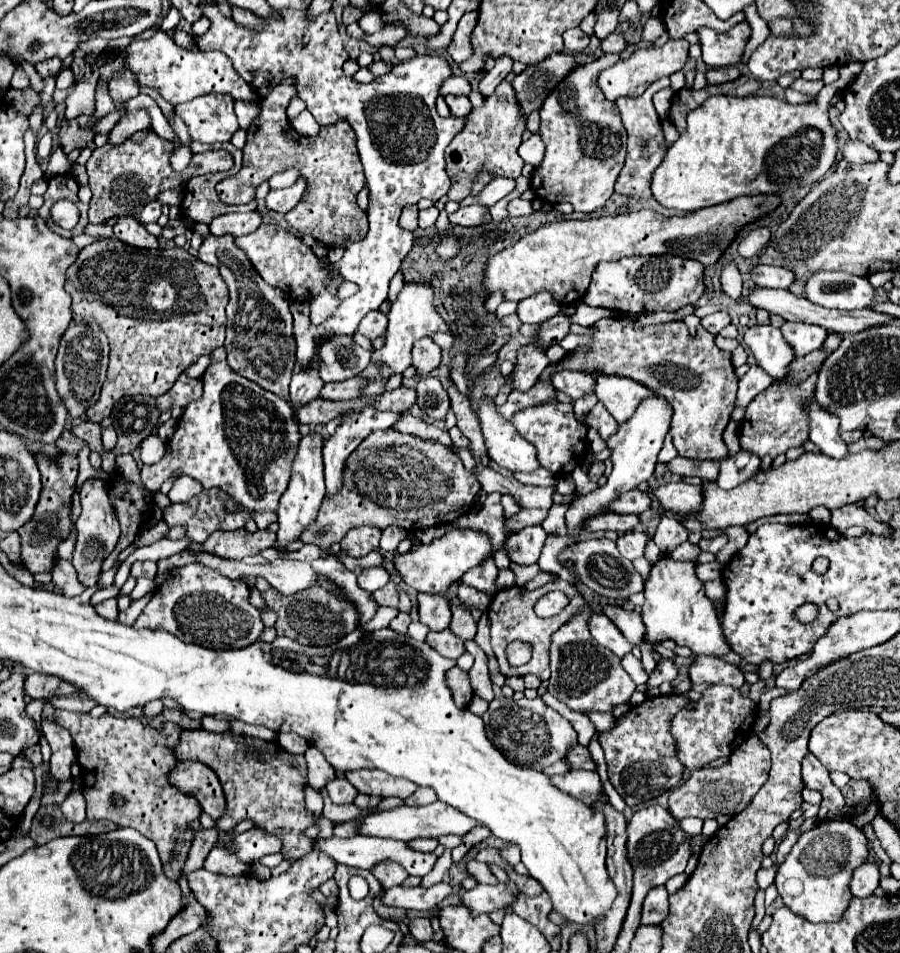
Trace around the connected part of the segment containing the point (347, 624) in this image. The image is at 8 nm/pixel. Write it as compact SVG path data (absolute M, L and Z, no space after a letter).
M258 577L256 579L256 589L260 591L260 595L266 603L266 609L270 609L278 615L278 621L274 625L278 635L296 639L302 645L332 645L332 643L338 643L342 637L346 637L348 633L352 633L360 625L360 617L358 617L358 611L354 609L354 605L336 597L336 593L326 591L320 585L314 585L306 591L302 591L302 593L284 597L272 585L268 585L266 579Z

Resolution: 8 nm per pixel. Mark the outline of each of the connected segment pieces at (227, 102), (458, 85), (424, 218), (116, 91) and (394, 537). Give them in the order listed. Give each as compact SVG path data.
M208 93L194 101L176 105L176 115L188 125L190 137L200 143L230 141L238 129L234 99L228 93Z
M454 75L450 79L446 79L446 85L442 85L442 95L448 93L458 93L458 95L470 95L472 85L464 75Z
M430 207L430 209L422 209L419 211L418 225L419 227L432 227L438 219L438 209Z
M120 69L118 75L108 83L110 95L116 99L128 99L128 97L136 97L140 93L140 85L138 85L138 77L134 71L130 69Z
M398 527L384 529L384 531L382 531L382 539L380 539L380 549L386 551L386 553L394 553L396 547L398 547L398 543L400 543L402 539L406 539L406 535L408 535L408 531L398 529Z

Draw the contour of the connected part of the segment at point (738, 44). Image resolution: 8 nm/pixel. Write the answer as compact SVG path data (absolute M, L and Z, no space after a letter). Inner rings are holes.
M748 21L738 23L726 33L718 33L712 29L698 29L704 63L710 67L730 67L742 63L742 55L748 45L750 33L752 29Z

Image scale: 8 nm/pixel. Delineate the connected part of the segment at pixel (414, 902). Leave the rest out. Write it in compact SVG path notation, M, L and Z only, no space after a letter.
M440 881L430 889L424 887L414 887L414 889L402 889L402 887L392 887L386 889L384 895L380 897L382 905L386 907L398 907L398 909L418 909L418 911L428 911L434 909L440 901L444 901L448 895L452 895L456 887Z

